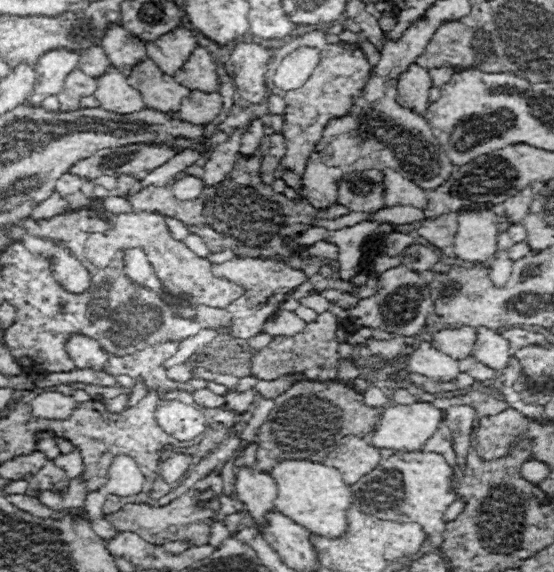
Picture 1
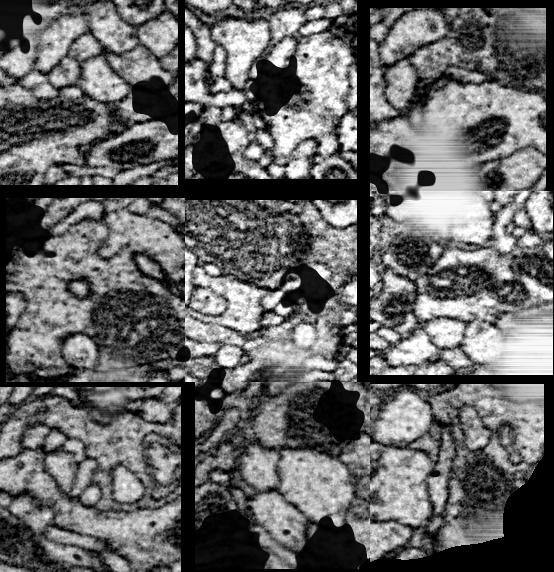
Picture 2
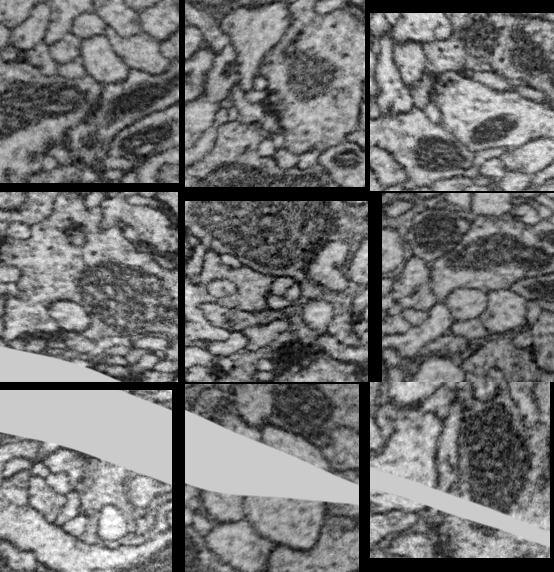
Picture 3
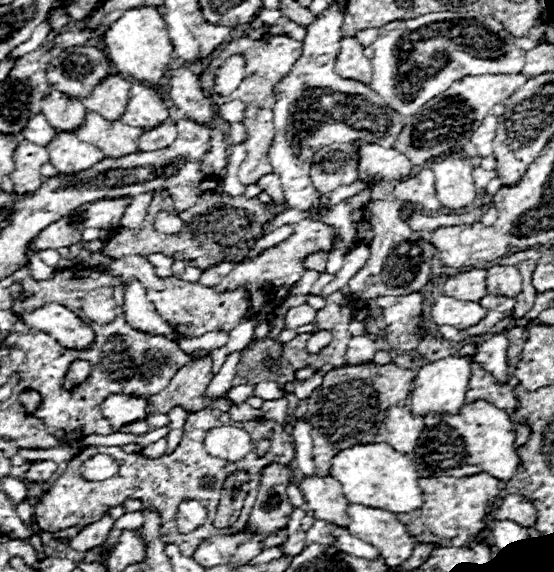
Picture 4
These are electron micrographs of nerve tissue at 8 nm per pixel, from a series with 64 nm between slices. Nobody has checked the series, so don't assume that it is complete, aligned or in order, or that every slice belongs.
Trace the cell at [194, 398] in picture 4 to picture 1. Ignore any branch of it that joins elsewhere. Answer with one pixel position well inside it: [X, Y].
[149, 364]

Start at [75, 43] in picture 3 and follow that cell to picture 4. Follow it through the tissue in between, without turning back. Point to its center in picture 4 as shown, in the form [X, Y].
[29, 158]

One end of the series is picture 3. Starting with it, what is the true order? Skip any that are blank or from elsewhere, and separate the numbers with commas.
3, 2, 1, 4

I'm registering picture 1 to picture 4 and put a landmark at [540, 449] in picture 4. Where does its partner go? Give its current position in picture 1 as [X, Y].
[478, 521]

